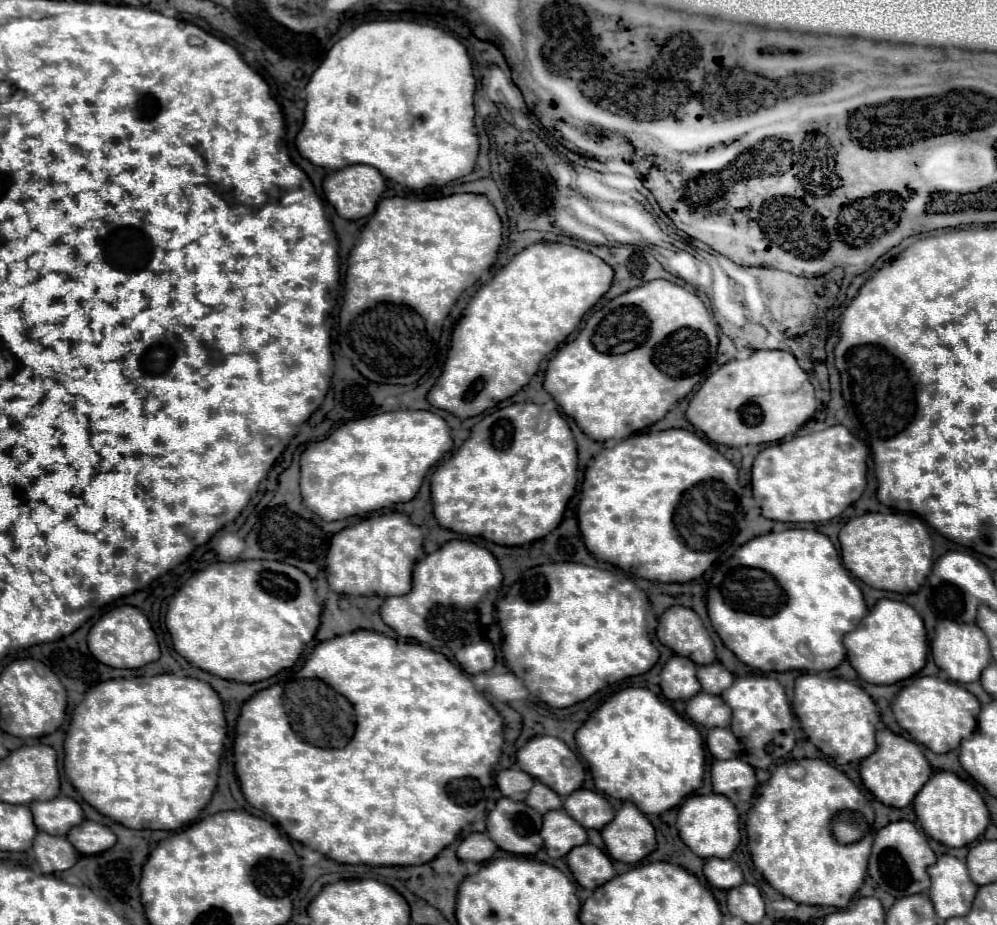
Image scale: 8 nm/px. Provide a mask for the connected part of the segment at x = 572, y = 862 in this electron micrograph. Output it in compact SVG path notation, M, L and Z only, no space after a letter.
M583 844L573 848L567 854L569 870L573 872L575 880L589 890L595 890L597 886L609 882L613 878L613 864L607 854L603 854L593 844Z

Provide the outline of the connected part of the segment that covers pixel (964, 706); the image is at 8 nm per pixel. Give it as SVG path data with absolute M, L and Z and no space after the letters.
M917 676L909 686L905 686L895 702L893 714L897 724L909 732L913 740L925 744L931 752L945 754L955 750L963 738L971 738L977 726L977 714L981 710L979 700L951 680L939 676Z

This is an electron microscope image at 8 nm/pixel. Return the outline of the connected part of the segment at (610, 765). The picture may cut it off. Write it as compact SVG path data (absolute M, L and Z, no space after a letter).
M625 688L611 696L575 734L579 754L585 758L597 790L633 802L643 814L663 814L683 802L691 792L701 788L705 750L701 734L693 724L683 720L671 706L661 702L647 688Z

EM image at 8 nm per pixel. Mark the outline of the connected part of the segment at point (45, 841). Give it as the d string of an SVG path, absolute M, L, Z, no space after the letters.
M37 832L33 840L33 852L43 874L69 870L79 856L67 838L57 838L45 832Z

